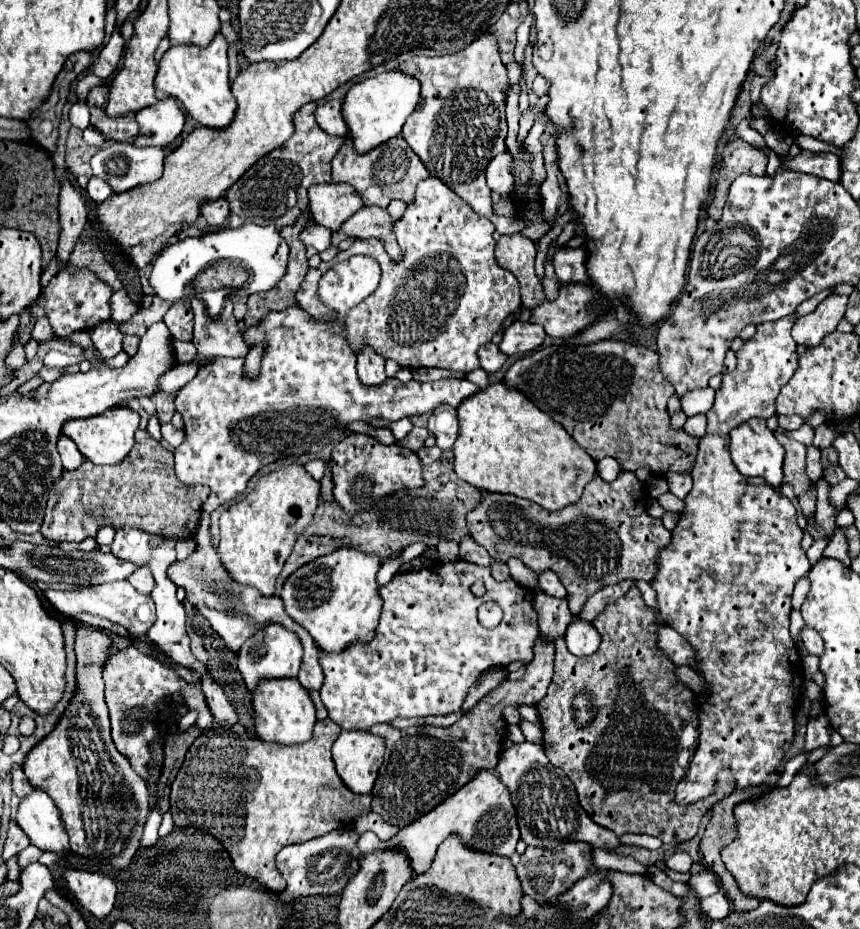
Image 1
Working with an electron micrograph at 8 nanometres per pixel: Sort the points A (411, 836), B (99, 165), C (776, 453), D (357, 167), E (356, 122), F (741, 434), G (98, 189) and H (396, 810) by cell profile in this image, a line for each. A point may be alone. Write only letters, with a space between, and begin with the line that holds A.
A
B
C F
D
E
G
H

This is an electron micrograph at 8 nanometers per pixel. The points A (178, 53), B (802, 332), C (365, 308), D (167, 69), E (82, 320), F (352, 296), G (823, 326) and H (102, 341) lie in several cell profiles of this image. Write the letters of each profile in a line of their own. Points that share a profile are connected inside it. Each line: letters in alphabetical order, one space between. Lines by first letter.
A D
B G
C
E
F
H

